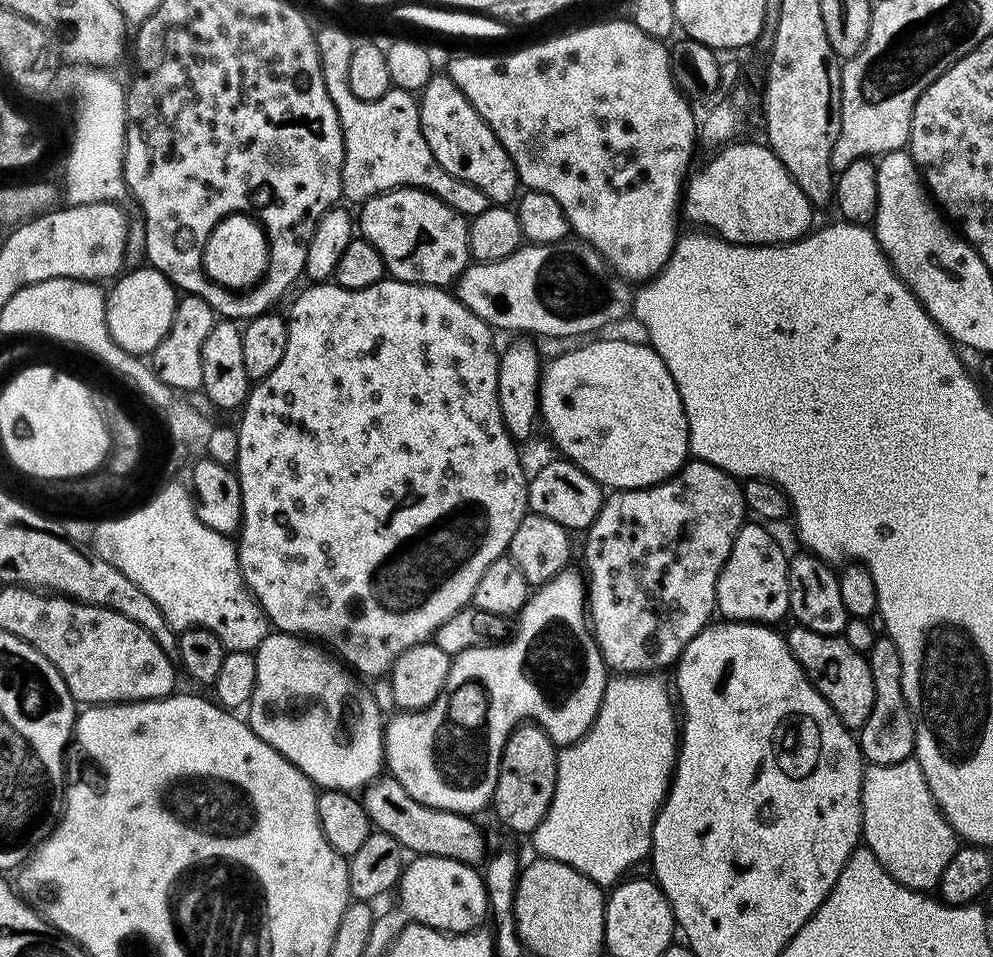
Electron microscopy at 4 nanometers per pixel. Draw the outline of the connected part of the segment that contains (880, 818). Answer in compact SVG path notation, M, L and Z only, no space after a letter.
M909 758L893 764L868 764L865 767L862 782L862 822L864 823L863 843L874 854L876 861L897 882L923 893L939 885L942 870L946 870L950 858L954 858L956 853L958 837L950 822L946 822L946 818L941 814L934 794L930 794L926 774L922 774L922 766L916 759Z

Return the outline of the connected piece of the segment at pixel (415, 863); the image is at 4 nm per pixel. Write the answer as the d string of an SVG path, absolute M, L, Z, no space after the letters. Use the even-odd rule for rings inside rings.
M437 856L413 857L401 873L400 882L396 887L397 894L397 903L406 907L412 916L416 916L417 924L424 924L440 932L454 934L475 931L483 925L482 920L485 921L488 916L488 893L485 890L483 875L473 865L458 862L456 859Z

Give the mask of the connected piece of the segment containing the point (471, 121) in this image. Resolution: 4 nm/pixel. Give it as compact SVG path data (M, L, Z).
M433 74L423 92L419 93L418 103L420 125L426 138L426 146L430 146L442 170L482 190L482 194L486 194L486 198L493 205L511 205L518 196L514 162L510 154L506 154L502 142L498 142L494 130L490 130L490 126L466 98L466 94L458 90L456 83L447 74Z

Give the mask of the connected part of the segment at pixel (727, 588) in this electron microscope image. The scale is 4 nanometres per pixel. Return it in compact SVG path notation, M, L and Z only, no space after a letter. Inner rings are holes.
M748 522L740 529L740 533L734 538L734 546L718 574L716 583L716 606L719 615L724 620L746 620L749 624L779 625L783 616L789 615L788 603L788 561L789 553L784 553L784 548L767 532L765 525L760 522Z

